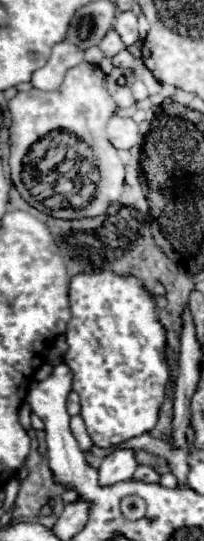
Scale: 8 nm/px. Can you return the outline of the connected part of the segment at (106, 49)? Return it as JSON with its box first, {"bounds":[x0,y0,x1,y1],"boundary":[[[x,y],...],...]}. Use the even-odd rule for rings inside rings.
{"bounds":[100,30,124,58],"boundary":[[[108,30],[108,34],[106,34],[104,40],[100,42],[100,50],[102,50],[108,58],[112,58],[112,56],[118,54],[120,50],[124,50],[124,42],[120,40],[120,36],[118,36],[116,30]]]}

